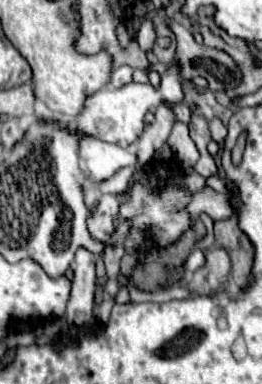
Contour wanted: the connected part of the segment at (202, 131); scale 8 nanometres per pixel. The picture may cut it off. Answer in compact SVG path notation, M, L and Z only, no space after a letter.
M193 115L193 117L191 117L191 123L189 123L189 131L191 131L191 139L193 139L195 145L199 147L199 151L205 153L205 151L207 151L207 143L211 141L207 121L205 121L201 115Z

